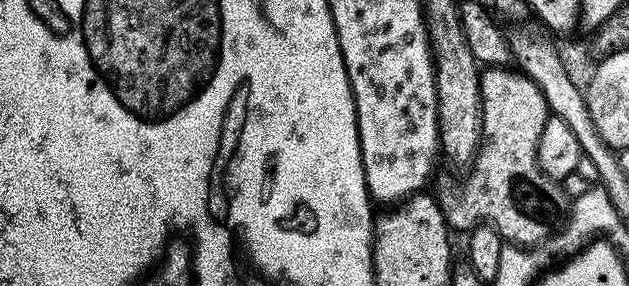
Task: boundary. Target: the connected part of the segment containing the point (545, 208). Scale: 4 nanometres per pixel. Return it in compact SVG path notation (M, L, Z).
M489 68L480 75L481 82L481 144L477 148L477 157L473 159L473 165L471 169L464 175L465 183L460 186L457 182L452 182L449 178L438 177L437 190L435 189L435 197L437 203L441 206L443 216L447 220L447 224L454 230L465 230L464 232L472 231L473 227L480 226L482 224L486 226L492 226L496 230L497 235L504 238L506 243L515 246L537 246L540 242L546 241L562 225L563 219L566 217L567 211L571 206L570 195L565 195L565 190L560 181L556 178L543 173L541 165L537 159L537 149L539 148L539 136L543 136L543 124L547 124L549 119L549 105L547 100L543 96L543 92L539 87L527 77L526 74L522 74L513 68Z

